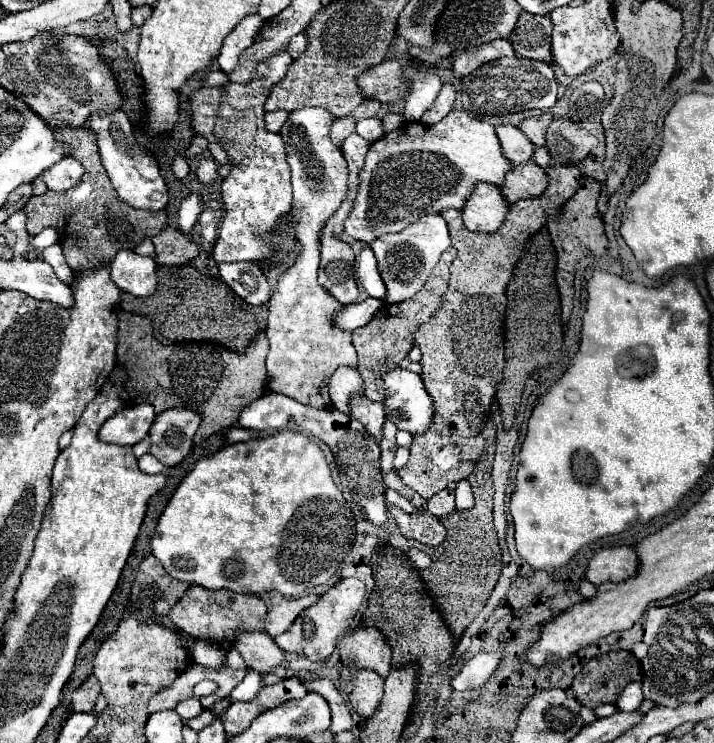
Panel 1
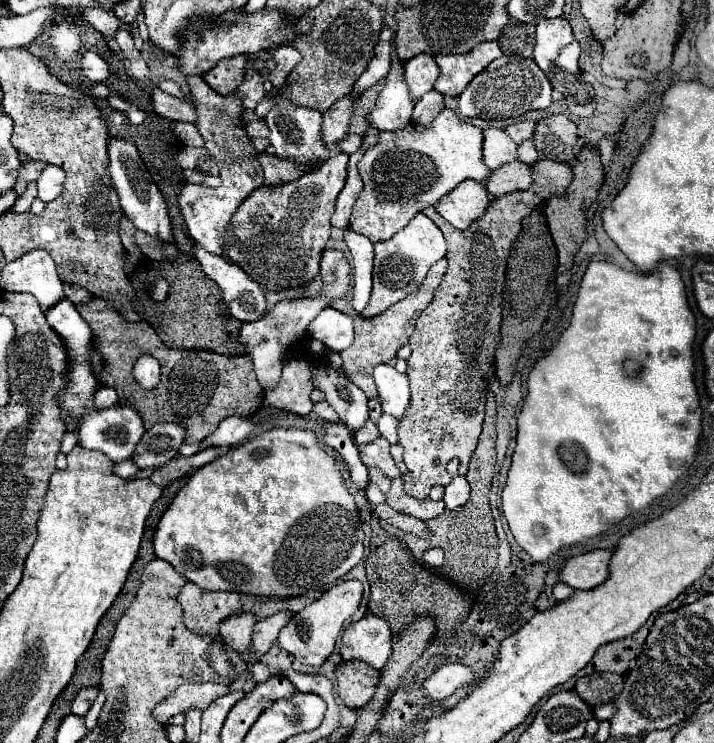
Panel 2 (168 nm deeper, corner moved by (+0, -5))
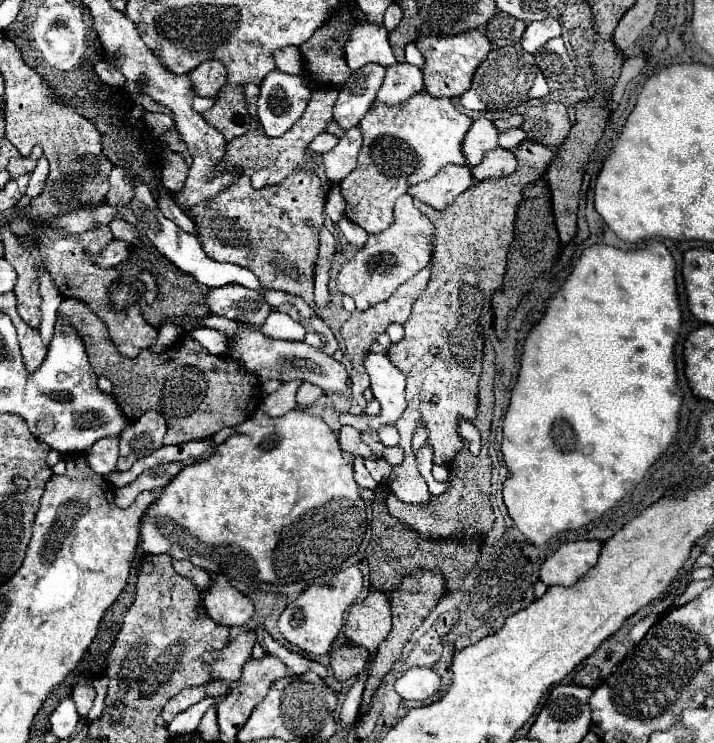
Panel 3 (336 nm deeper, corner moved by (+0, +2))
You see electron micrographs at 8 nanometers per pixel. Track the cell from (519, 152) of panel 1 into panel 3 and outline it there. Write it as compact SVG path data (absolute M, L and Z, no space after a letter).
M484 117L476 119L470 125L470 129L462 141L462 153L466 157L468 167L478 165L482 161L484 153L488 149L496 149L496 147L498 147L498 129L494 127L492 121L488 121Z

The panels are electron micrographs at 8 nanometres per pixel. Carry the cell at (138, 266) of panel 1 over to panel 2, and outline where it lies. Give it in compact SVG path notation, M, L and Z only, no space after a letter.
M64 284L64 294L74 302L74 304L86 304L90 300L94 300L92 292L82 288L82 286L74 286L74 284Z

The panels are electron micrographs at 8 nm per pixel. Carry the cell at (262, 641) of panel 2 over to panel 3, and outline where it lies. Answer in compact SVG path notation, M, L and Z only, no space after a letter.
M254 631L240 633L236 639L232 639L224 649L204 653L202 659L206 665L210 665L210 681L222 681L230 683L236 681L242 673L244 661L252 657L252 645L256 641Z

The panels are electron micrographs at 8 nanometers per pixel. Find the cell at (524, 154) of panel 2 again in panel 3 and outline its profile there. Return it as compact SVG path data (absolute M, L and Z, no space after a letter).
M510 129L510 131L504 131L504 133L500 133L500 137L498 137L498 145L500 147L504 147L504 149L508 149L508 151L512 151L516 145L520 145L520 141L524 141L526 137L524 137L524 131L522 129Z

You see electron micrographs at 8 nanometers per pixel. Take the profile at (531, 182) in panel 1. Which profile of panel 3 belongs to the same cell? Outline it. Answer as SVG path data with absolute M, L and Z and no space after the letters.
M496 147L488 153L484 153L484 159L480 161L480 165L472 167L470 173L476 181L484 181L490 177L504 177L508 173L514 173L516 169L516 157L512 151Z

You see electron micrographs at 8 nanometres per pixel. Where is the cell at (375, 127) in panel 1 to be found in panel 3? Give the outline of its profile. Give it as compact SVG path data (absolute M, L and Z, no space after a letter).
M320 133L310 145L308 145L308 155L322 155L326 153L328 149L332 149L336 145L338 137L330 135L330 133Z

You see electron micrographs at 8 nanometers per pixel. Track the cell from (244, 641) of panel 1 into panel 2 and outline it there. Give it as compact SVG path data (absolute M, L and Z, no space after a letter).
M242 612L238 616L232 616L220 624L220 636L226 642L230 650L234 650L240 656L252 654L252 632L254 632L256 618L252 612Z

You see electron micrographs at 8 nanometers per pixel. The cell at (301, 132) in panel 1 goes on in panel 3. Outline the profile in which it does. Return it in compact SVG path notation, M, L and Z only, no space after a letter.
M270 71L260 83L258 117L266 135L284 135L302 117L310 89L302 85L300 77Z

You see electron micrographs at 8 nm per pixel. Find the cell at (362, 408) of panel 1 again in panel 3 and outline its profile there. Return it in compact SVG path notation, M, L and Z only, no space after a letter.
M238 327L234 331L234 337L228 339L228 347L224 351L224 357L240 361L244 369L252 375L256 375L260 381L278 379L278 381L292 381L302 379L308 383L314 383L322 387L324 391L342 393L348 389L348 375L342 363L334 361L330 355L326 355L320 349L314 349L306 345L304 341L282 341L266 337L264 333L250 329L250 327Z

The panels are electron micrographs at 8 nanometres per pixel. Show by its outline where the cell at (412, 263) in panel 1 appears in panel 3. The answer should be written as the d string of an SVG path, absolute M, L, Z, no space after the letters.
M402 195L394 205L394 223L378 233L370 235L366 245L356 251L352 259L344 261L342 269L336 273L336 287L340 293L350 295L356 301L360 311L388 299L404 281L414 277L420 269L424 269L432 255L432 225L430 221L414 207L412 197Z

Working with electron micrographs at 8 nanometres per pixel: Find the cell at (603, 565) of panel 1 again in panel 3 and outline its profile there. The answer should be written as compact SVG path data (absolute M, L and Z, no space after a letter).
M568 541L562 543L540 567L540 581L546 585L568 587L578 581L598 561L600 541Z

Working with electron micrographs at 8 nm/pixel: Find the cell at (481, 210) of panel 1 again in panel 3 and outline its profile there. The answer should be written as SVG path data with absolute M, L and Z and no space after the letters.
M446 165L440 169L440 173L436 173L436 177L422 181L418 185L412 185L408 189L408 195L412 195L414 199L418 199L430 207L442 209L442 207L448 207L472 183L474 183L474 179L472 179L468 167Z

